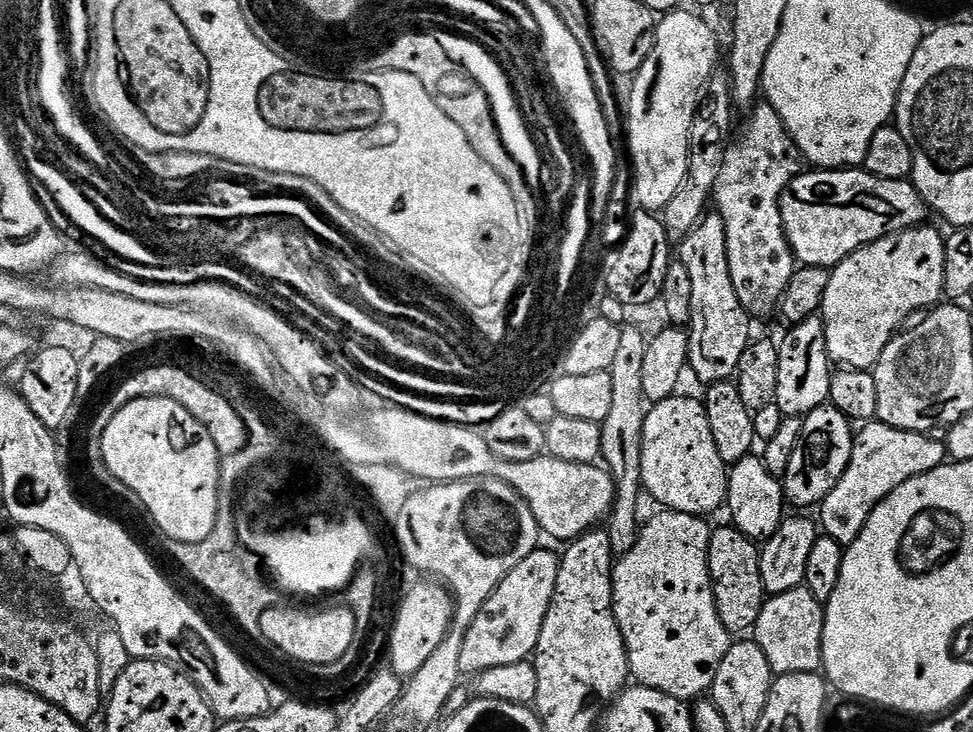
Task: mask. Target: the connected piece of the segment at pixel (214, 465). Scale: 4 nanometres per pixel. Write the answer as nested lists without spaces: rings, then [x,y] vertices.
[[[138,398],[110,421],[110,426],[102,434],[100,456],[105,460],[110,474],[124,482],[132,491],[136,500],[144,503],[146,511],[152,515],[152,520],[165,533],[169,540],[182,543],[202,543],[212,535],[216,528],[219,512],[219,474],[222,457],[214,446],[214,438],[206,434],[206,426],[190,414],[178,402],[170,402],[166,398]]]

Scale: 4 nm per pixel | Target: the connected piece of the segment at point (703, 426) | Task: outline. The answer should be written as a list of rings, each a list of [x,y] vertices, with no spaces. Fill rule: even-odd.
[[[677,394],[647,409],[642,430],[642,488],[660,503],[661,509],[711,517],[711,512],[725,507],[729,471],[729,465],[722,462],[722,454],[718,454],[718,446],[714,446],[714,434],[710,434],[710,422],[706,422],[706,410],[699,399]]]

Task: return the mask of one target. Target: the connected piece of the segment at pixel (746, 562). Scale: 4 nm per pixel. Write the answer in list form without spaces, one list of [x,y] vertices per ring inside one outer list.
[[[725,526],[720,529],[717,527],[710,538],[708,565],[714,602],[722,626],[726,626],[726,630],[733,634],[751,633],[758,622],[758,614],[762,614],[762,606],[766,599],[757,541],[746,538],[746,534],[742,534],[734,527]]]

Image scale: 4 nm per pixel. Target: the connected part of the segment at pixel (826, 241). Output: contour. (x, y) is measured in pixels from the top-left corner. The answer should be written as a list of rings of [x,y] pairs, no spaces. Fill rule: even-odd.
[[[859,167],[808,171],[793,178],[780,195],[784,233],[801,265],[831,269],[862,246],[923,225],[930,216],[928,205],[911,179],[878,178]]]

